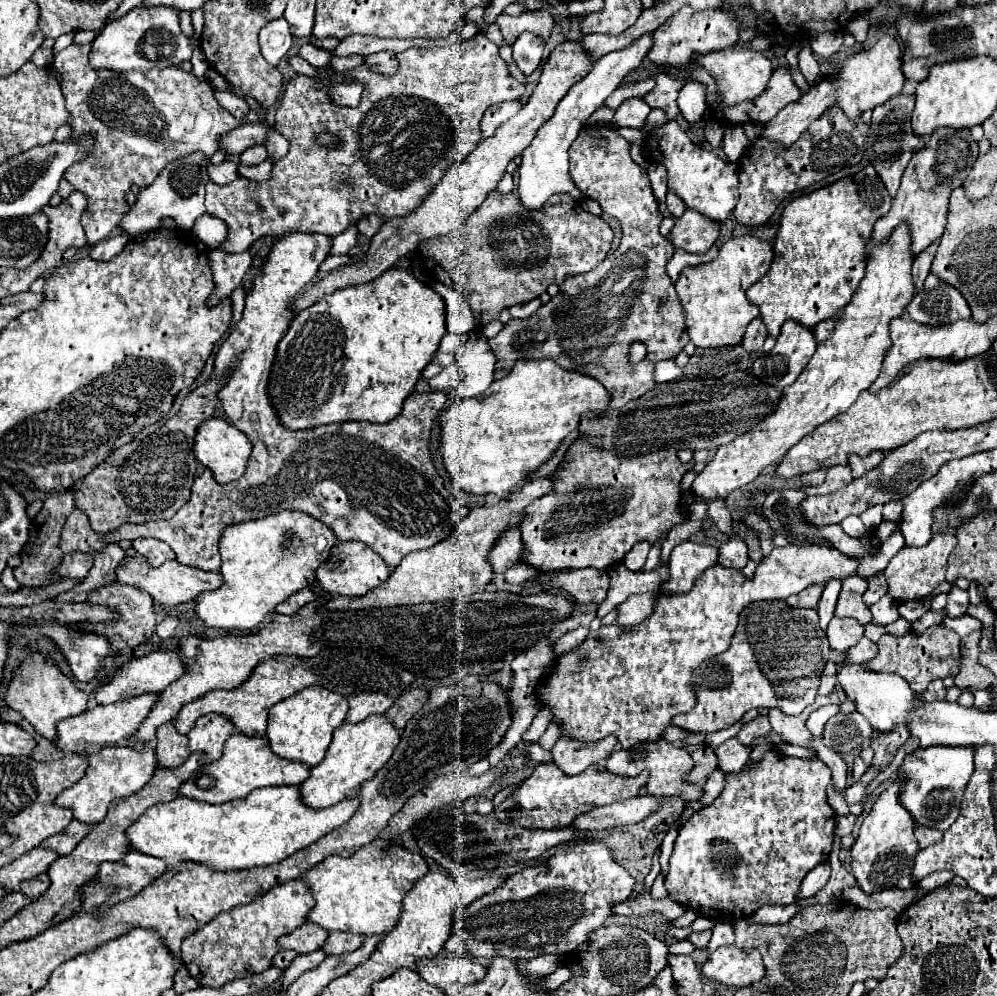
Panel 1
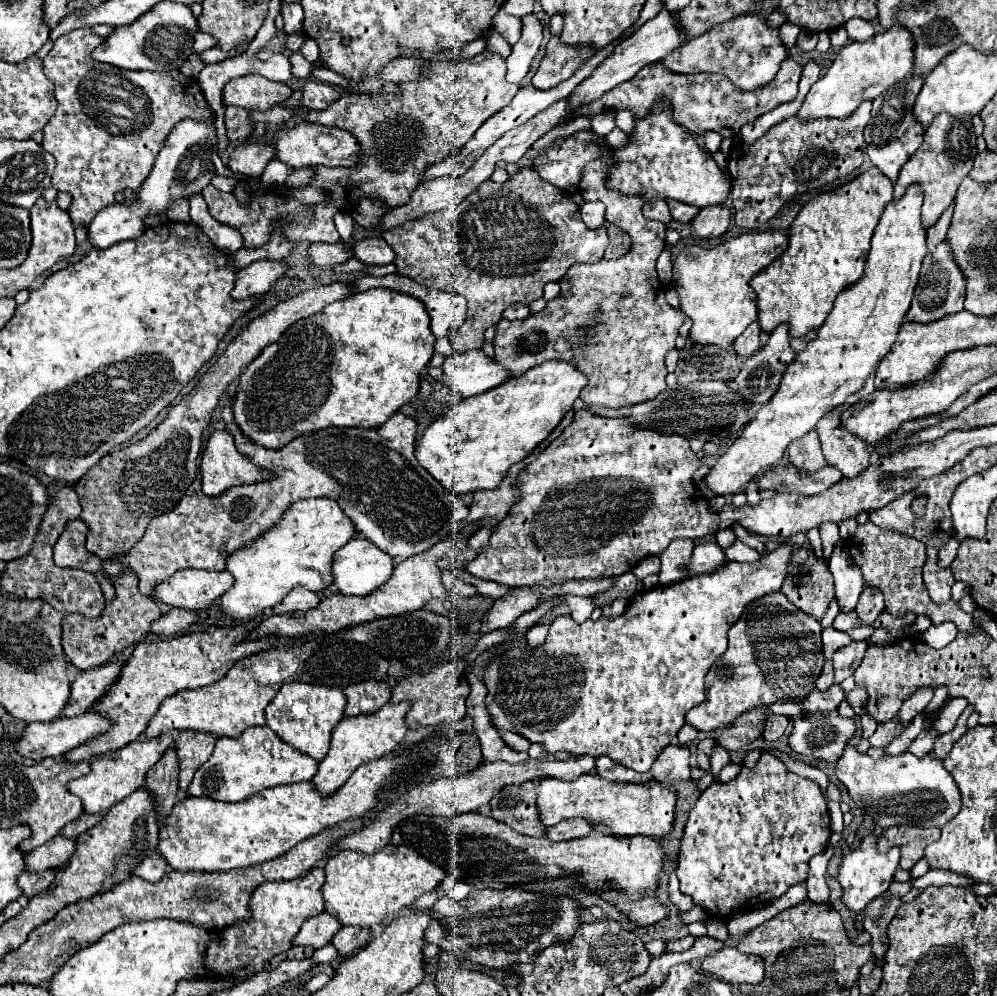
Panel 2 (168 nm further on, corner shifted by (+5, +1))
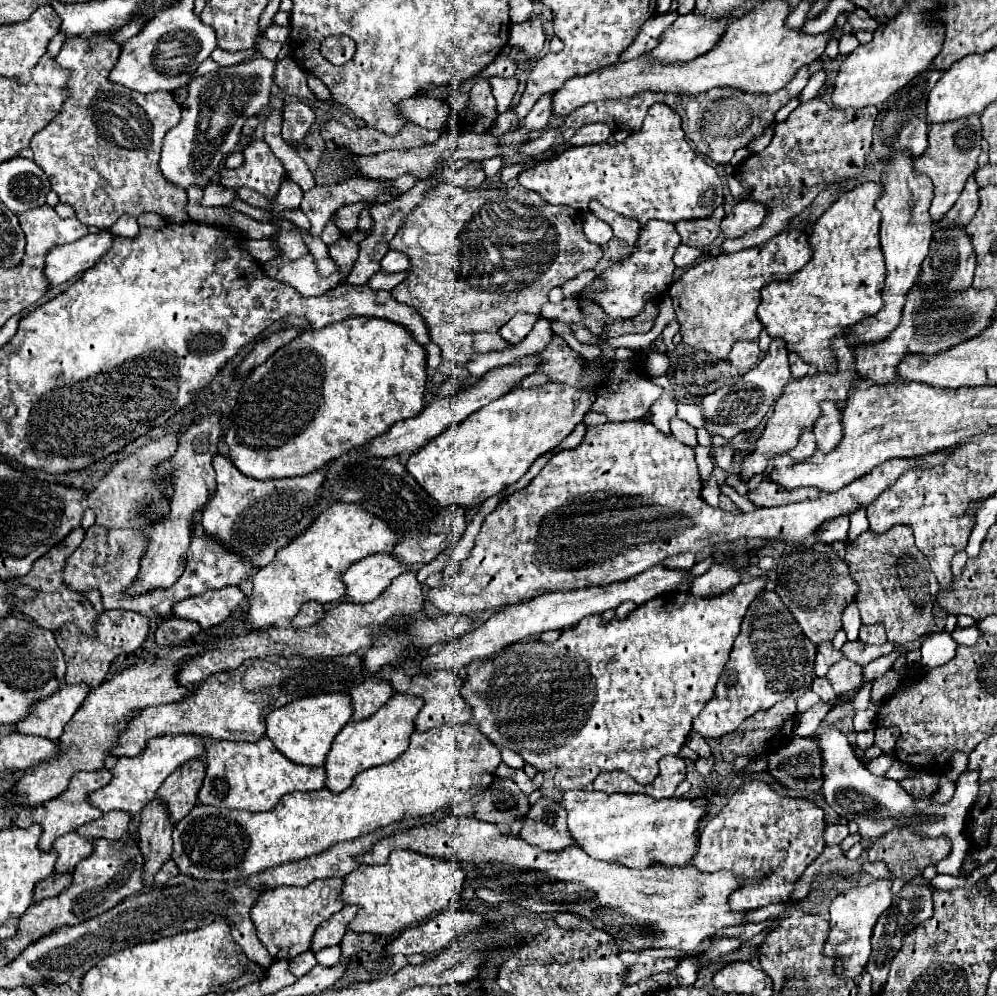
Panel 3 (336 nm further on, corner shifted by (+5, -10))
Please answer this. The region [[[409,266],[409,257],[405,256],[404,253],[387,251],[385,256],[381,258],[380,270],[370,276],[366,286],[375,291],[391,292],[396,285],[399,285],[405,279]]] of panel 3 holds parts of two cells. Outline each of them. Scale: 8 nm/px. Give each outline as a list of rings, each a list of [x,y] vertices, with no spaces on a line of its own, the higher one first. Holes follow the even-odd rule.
[[[387,251],[385,256],[382,256],[380,262],[380,271],[384,273],[399,273],[399,272],[408,272],[410,263],[409,257],[405,256],[404,253],[400,251]]]
[[[379,270],[377,273],[374,273],[373,276],[370,276],[366,286],[375,291],[384,290],[391,292],[396,285],[399,285],[399,283],[405,279],[406,274],[406,272],[387,274]]]

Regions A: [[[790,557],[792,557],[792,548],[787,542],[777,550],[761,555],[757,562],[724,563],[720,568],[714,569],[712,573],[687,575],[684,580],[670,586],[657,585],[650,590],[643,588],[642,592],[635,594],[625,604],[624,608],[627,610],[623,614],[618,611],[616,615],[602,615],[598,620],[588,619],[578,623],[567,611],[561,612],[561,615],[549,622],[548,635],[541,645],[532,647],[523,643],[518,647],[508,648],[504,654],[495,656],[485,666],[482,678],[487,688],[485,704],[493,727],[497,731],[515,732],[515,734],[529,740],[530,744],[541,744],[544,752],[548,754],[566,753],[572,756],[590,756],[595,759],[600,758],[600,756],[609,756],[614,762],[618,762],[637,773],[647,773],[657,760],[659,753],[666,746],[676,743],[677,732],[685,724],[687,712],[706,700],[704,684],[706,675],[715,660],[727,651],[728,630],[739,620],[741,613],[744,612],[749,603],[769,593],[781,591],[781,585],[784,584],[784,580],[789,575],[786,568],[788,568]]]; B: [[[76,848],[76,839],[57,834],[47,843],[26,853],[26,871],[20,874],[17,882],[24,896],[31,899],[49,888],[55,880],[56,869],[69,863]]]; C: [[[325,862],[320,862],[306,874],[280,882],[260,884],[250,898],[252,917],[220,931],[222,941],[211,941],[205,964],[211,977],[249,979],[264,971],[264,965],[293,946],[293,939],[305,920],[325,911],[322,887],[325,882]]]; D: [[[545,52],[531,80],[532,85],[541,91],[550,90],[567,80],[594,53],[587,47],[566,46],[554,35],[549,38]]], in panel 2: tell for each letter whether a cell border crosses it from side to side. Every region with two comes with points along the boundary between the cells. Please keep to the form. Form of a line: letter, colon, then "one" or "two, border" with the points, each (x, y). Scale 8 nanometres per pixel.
A: one
B: two, border (55, 870), (40, 871), (26, 871)
C: one
D: one

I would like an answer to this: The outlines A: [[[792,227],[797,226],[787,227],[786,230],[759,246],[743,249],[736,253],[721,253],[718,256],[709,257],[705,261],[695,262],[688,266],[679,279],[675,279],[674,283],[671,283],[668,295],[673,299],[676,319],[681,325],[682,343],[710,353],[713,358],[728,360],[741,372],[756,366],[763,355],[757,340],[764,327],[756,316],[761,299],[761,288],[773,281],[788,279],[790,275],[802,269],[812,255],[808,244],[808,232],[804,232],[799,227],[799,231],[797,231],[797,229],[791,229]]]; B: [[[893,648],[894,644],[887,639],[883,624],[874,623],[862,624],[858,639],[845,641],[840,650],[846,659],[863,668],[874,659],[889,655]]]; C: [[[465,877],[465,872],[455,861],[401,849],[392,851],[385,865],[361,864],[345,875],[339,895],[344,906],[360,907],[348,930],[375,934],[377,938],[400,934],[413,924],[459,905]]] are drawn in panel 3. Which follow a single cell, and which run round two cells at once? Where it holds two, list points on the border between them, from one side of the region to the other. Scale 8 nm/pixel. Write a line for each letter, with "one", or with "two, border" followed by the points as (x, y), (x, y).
A: two, border (756, 342), (754, 340), (738, 341), (728, 352), (728, 359)
B: two, border (858, 638), (872, 645), (881, 644), (888, 640)
C: one

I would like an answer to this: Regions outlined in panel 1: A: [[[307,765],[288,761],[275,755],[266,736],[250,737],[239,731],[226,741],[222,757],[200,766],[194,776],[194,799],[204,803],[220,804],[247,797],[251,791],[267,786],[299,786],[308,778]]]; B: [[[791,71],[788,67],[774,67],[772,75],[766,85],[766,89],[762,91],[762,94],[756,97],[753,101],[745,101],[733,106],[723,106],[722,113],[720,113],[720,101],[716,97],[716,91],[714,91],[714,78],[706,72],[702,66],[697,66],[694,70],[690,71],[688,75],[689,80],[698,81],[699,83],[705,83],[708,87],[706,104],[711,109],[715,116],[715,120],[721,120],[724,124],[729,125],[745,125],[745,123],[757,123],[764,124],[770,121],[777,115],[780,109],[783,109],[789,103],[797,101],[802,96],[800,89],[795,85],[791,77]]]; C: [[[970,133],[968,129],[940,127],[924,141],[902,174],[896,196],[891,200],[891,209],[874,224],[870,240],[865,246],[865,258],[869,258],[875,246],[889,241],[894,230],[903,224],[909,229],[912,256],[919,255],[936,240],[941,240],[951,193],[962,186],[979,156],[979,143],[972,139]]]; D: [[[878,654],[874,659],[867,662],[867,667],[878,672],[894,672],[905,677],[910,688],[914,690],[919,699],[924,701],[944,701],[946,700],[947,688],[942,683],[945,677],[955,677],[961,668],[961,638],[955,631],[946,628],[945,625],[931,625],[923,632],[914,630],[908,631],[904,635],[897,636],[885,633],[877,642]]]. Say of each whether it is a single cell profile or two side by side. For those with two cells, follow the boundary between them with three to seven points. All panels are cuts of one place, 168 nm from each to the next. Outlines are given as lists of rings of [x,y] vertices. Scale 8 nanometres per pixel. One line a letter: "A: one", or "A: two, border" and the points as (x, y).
A: one
B: one
C: one
D: two, border (941, 680), (935, 678), (922, 692), (917, 694)

